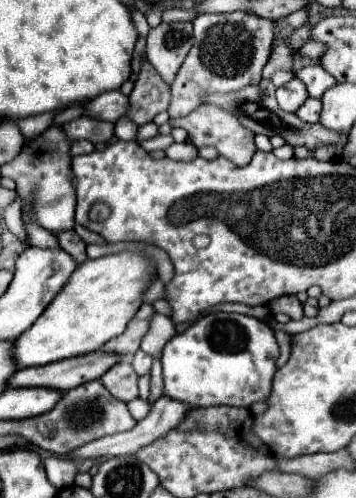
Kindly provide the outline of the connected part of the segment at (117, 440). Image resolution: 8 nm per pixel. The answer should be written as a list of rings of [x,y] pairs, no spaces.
[[[160,397],[160,399],[152,405],[148,417],[142,419],[142,421],[138,421],[132,431],[116,433],[116,435],[110,435],[110,437],[102,437],[102,439],[90,441],[88,445],[82,445],[82,447],[74,449],[68,457],[70,457],[72,461],[82,461],[82,459],[94,459],[94,457],[98,457],[98,455],[100,455],[100,457],[106,457],[106,455],[110,455],[110,457],[114,457],[114,455],[132,455],[132,453],[140,451],[142,447],[146,447],[148,443],[152,443],[154,439],[160,439],[160,437],[164,437],[168,431],[172,431],[174,427],[178,427],[190,411],[192,411],[192,405],[188,405],[188,403],[180,403],[180,401],[170,399],[170,397]]]

